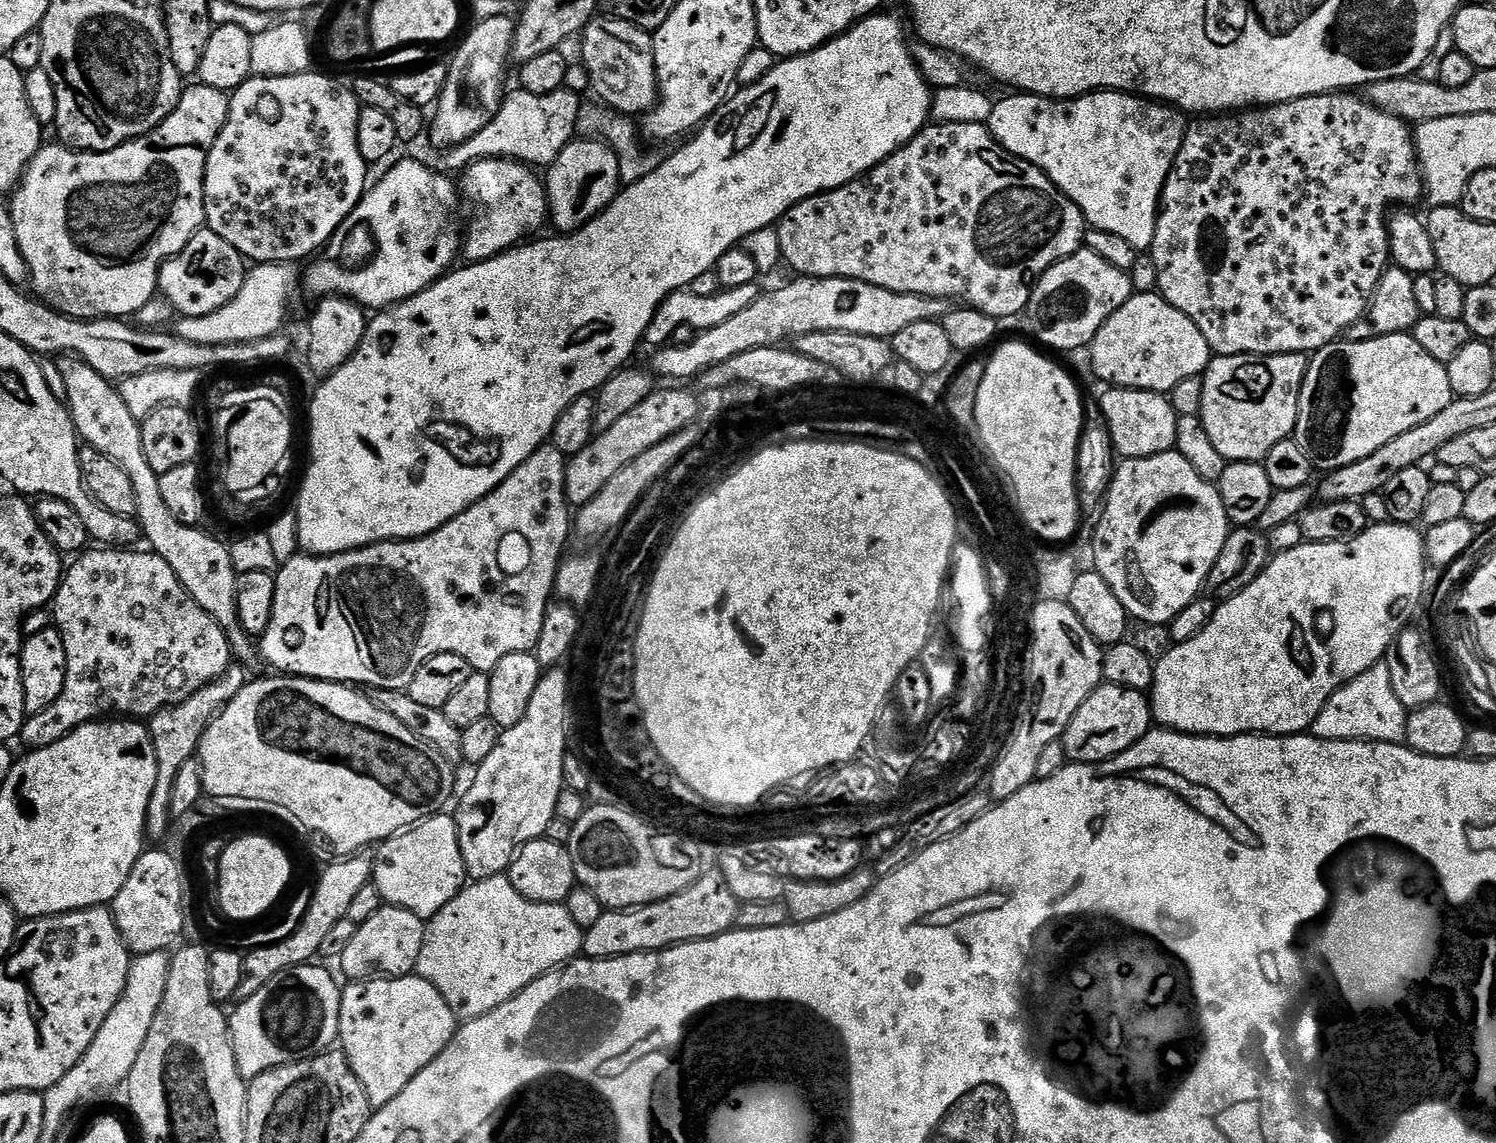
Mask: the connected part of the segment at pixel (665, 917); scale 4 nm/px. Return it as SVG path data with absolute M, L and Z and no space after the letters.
M718 870L701 871L700 876L686 890L674 894L665 900L647 904L641 908L627 910L605 910L602 918L594 922L594 926L584 929L583 955L590 960L613 960L619 956L629 956L639 952L660 952L663 948L673 948L675 944L689 944L695 940L709 940L724 932L733 931L736 923L738 901L730 894L730 886L726 886L726 878Z

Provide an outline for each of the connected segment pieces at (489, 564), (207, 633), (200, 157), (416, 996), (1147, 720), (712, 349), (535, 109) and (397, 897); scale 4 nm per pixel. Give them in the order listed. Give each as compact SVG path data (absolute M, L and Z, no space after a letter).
M546 442L537 452L530 454L530 458L526 458L526 462L522 462L522 466L510 473L495 490L429 536L419 536L417 540L389 540L387 544L372 544L369 548L339 552L336 556L293 556L285 564L279 565L275 573L274 614L270 614L270 626L266 626L266 634L258 640L258 652L262 660L272 667L269 669L280 674L304 676L308 680L330 680L334 684L363 686L368 690L381 688L402 692L407 690L410 682L414 682L418 666L422 666L426 658L434 658L434 654L458 654L458 658L466 658L466 662L470 662L473 672L490 674L494 666L498 666L498 662L506 658L506 654L532 652L538 642L538 634L542 634L544 615L554 596L556 572L565 555L564 543L568 540L568 532L570 536L570 505L568 495L564 493L567 465L563 454L552 443Z
M104 546L96 550L100 552L92 551L88 550L77 555L73 559L76 561L67 565L60 582L60 589L56 592L54 627L62 634L62 642L66 646L66 658L68 659L66 686L62 690L62 694L58 694L58 698L54 702L50 702L50 706L46 706L46 710L25 719L18 740L19 743L24 743L25 749L28 750L54 746L54 742L66 738L76 728L99 721L101 718L111 717L113 714L119 714L124 718L147 718L172 704L186 702L186 698L190 698L190 694L198 694L198 690L202 690L202 686L217 680L234 660L232 647L228 644L222 626L218 626L218 622L214 622L214 618L210 618L210 614L206 614L206 610L202 610L202 606L198 606L198 602L194 602L194 598L190 598L190 594L182 586L178 574L174 574L174 570L170 570L170 565L161 556L151 550L132 552L136 550L117 550L112 546Z
M199 82L193 83L193 88L185 87L180 94L180 101L175 110L146 135L134 138L122 146L109 152L77 152L64 147L59 142L45 143L34 154L24 173L23 180L11 193L10 207L14 218L14 234L18 234L18 246L22 250L22 258L28 263L31 291L49 308L53 308L62 316L69 316L75 320L94 320L97 318L132 318L142 310L146 302L150 302L157 295L160 282L160 268L171 256L177 256L194 238L194 234L205 227L204 218L204 171L208 161L208 152L214 146L222 126L226 126L228 117L229 93L214 90L210 86Z
M421 976L349 983L340 994L339 1047L368 1095L373 1109L390 1103L455 1036L458 1021L450 1006Z
M1101 683L1096 692L1090 694L1090 698L1086 698L1086 702L1082 702L1082 706L1078 706L1078 714L1074 714L1074 718L1070 718L1070 726L1062 737L1064 749L1069 761L1073 764L1100 764L1104 760L1112 760L1118 754L1130 750L1130 746L1137 744L1153 727L1153 724L1152 705L1145 693Z
M817 276L792 279L796 280L758 297L757 300L756 297L749 299L746 310L726 318L726 322L714 326L714 330L697 332L692 342L687 342L686 345L669 343L655 349L651 353L651 371L657 377L665 376L668 382L695 381L701 372L722 362L730 362L730 358L746 350L780 346L814 330L842 330L874 338L891 338L898 334L898 330L903 330L913 322L943 321L950 307L949 301L939 300L937 296L898 294L894 290L882 290L882 286L870 286L857 280Z
M521 88L509 91L495 117L472 138L454 148L447 149L441 156L441 169L446 172L462 172L473 162L485 159L515 159L532 168L547 168L558 158L562 150L575 139L577 119L582 98L579 93L567 88L552 94L530 94Z
M448 814L429 816L401 832L399 836L391 836L389 840L383 841L374 852L372 883L378 886L378 894L382 894L385 905L405 908L421 918L436 916L442 906L449 904L466 887L466 873L455 819Z

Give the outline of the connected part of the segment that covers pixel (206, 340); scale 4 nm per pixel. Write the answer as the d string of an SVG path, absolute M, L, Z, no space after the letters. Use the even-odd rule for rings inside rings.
M253 263L247 269L244 285L222 310L214 310L214 314L205 316L185 316L177 319L174 324L175 335L181 336L195 344L245 344L255 340L265 340L277 335L288 316L288 299L292 296L292 287L298 284L298 268L296 264L258 264Z

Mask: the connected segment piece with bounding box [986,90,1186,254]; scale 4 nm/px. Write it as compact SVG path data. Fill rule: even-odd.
M1090 92L1074 100L1008 94L1005 100L997 99L993 103L986 127L1010 154L1041 168L1046 178L1082 210L1092 228L1118 234L1118 238L1130 242L1137 253L1144 254L1151 249L1156 216L1160 213L1160 195L1184 141L1185 113L1130 92Z

